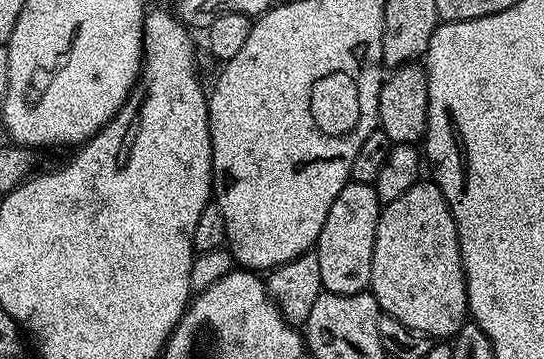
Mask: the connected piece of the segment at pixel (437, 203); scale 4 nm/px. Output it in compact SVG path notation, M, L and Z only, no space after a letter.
M420 181L412 185L408 193L403 193L401 197L396 197L396 201L383 206L382 216L376 225L376 245L372 253L372 277L368 291L378 302L381 314L396 317L400 325L408 325L408 329L416 329L438 341L449 340L467 322L466 274L462 264L462 250L458 244L454 218L437 183Z

